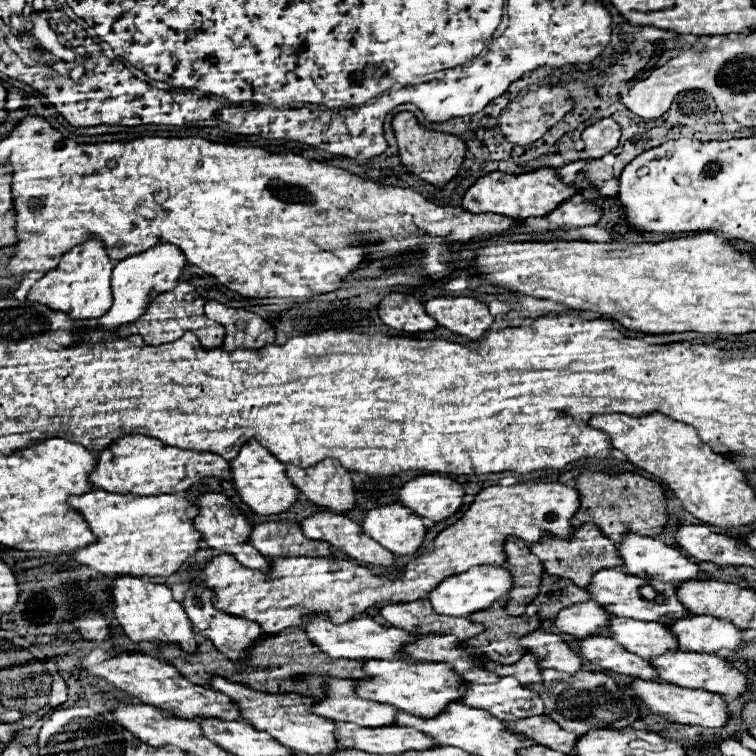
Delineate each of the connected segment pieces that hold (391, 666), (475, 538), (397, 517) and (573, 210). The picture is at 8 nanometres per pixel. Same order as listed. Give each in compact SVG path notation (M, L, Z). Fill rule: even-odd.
M363 660L363 670L369 674L367 680L357 680L357 694L365 700L375 700L375 702L385 702L391 704L399 710L405 710L415 716L423 718L433 718L439 712L445 710L449 702L457 702L461 698L461 686L463 680L453 672L453 668L445 662L405 662L405 660Z
M537 482L537 484L513 484L513 486L487 486L481 488L481 492L475 496L467 512L451 526L441 530L433 540L433 550L423 552L421 556L407 562L407 566L393 578L393 576L377 576L371 568L365 568L357 564L355 560L343 560L343 558L275 558L269 562L269 572L253 572L251 568L245 568L235 560L231 554L219 554L209 560L205 570L201 572L201 578L207 588L215 590L213 604L215 608L221 608L227 614L241 616L247 620L257 622L265 634L279 634L285 628L303 626L303 616L313 612L325 612L329 614L333 624L343 624L351 620L353 616L361 614L369 606L381 606L391 602L411 602L425 598L429 590L433 590L439 582L443 582L451 574L465 572L473 566L489 564L489 566L503 566L505 564L505 552L503 542L507 536L517 536L525 542L537 542L543 532L551 532L559 538L569 538L573 528L569 524L569 518L579 508L579 494L577 490L563 486L559 482Z
M387 504L367 510L361 528L393 554L415 554L425 536L421 518L403 504Z
M565 200L561 202L553 212L547 214L547 220L557 226L567 226L567 228L577 228L577 226L589 226L597 224L601 216L601 210L593 204L583 204L583 202L571 202Z

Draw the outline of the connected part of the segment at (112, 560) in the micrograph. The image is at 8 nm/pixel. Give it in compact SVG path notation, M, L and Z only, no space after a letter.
M93 488L81 496L69 496L67 504L85 518L97 536L93 544L75 550L71 558L95 572L107 576L169 576L199 548L201 534L193 526L197 508L183 494L121 496Z

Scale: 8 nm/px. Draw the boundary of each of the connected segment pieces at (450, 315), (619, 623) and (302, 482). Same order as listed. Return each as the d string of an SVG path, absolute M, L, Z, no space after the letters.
M439 296L425 302L425 310L441 326L471 340L479 340L493 324L487 304L471 296Z
M609 616L607 632L625 650L649 660L665 650L677 650L675 636L661 622L639 622L631 618Z
M325 458L313 468L297 468L287 464L287 478L299 488L301 494L321 508L347 512L355 504L351 474L333 458Z

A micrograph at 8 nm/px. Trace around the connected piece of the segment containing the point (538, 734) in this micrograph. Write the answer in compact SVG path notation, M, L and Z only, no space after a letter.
M531 716L529 720L513 720L507 722L507 728L511 732L527 736L535 744L543 744L563 754L571 754L575 746L575 734L557 728L557 724L549 720L549 716Z

